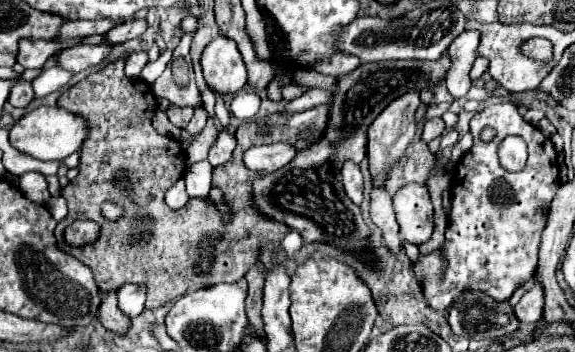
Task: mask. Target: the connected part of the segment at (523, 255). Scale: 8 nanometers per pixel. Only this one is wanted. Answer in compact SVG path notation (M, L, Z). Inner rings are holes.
M513 102L493 104L485 108L481 114L477 114L471 120L471 134L473 134L473 148L461 158L461 162L457 162L453 174L451 214L445 230L445 244L441 250L433 250L431 254L419 254L419 260L411 262L411 268L415 272L415 278L421 286L427 304L441 314L445 314L447 308L453 306L457 296L463 294L465 290L481 290L483 294L489 294L489 298L493 298L495 302L503 302L509 300L519 286L523 286L527 280L535 276L541 230L545 228L547 210L559 188L559 164L553 142L547 136L543 136L543 132L537 130L537 126L527 124L517 112L517 106ZM487 126L497 130L497 138L491 142L483 142L479 138L481 130ZM511 134L527 138L529 160L521 172L507 172L497 156L497 146L505 136Z

